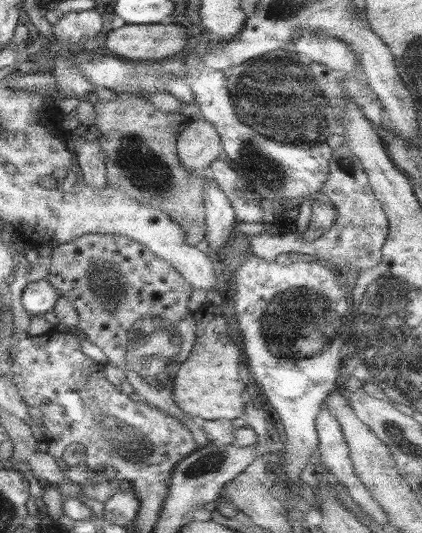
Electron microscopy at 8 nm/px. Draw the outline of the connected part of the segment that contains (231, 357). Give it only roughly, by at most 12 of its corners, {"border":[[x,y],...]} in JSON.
{"border":[[212,304],[173,399],[198,422],[244,417],[241,348]]}

